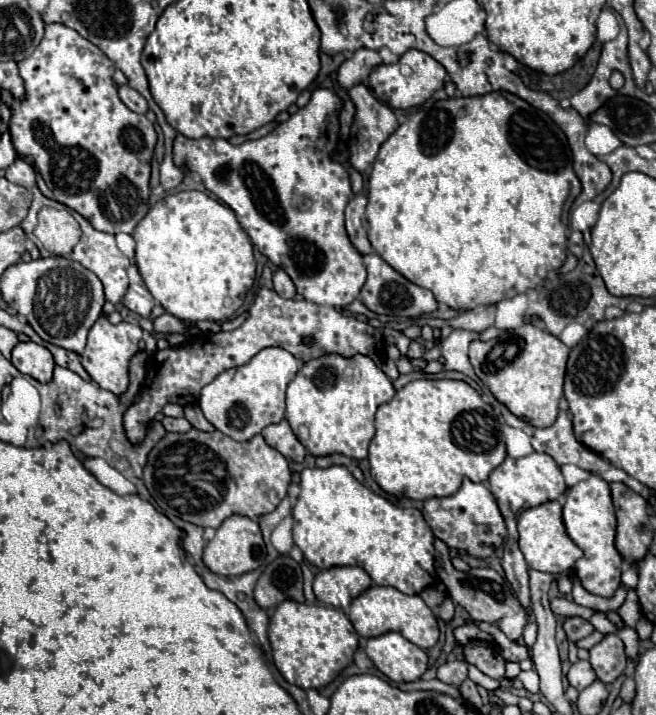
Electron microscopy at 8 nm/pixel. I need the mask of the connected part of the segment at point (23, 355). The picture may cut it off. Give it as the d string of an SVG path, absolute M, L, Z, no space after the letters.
M19 342L13 348L11 362L21 374L27 374L41 384L53 380L53 370L55 370L53 354L35 342L27 342L27 344Z

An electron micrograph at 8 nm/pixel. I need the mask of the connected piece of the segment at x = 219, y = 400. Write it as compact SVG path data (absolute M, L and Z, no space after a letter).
M277 346L261 350L249 364L219 374L201 390L199 406L205 418L225 436L237 442L247 442L261 434L265 426L279 424L285 418L285 390L297 376L299 362Z

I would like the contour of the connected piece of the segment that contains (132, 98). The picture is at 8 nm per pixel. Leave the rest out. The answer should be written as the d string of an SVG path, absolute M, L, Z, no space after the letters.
M119 86L119 98L133 112L139 112L139 114L147 112L147 100L131 86Z

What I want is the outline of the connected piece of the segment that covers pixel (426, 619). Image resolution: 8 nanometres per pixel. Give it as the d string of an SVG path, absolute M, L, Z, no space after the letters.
M373 584L369 590L359 594L351 602L349 620L353 622L357 634L363 638L375 638L375 636L383 636L387 632L399 632L403 638L407 638L409 642L413 642L415 646L419 646L423 650L433 648L439 640L437 618L431 612L431 608L421 600L421 596L407 596L391 586Z

